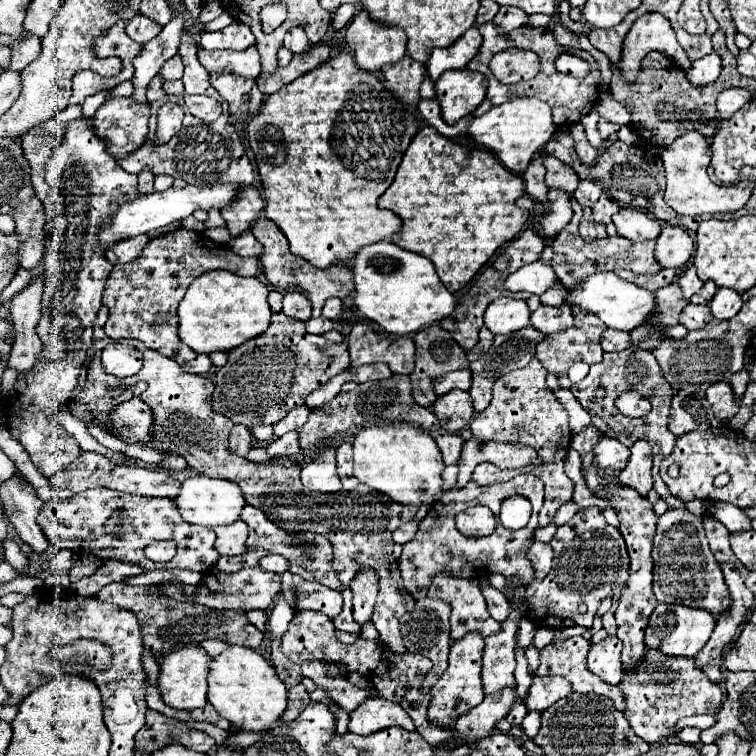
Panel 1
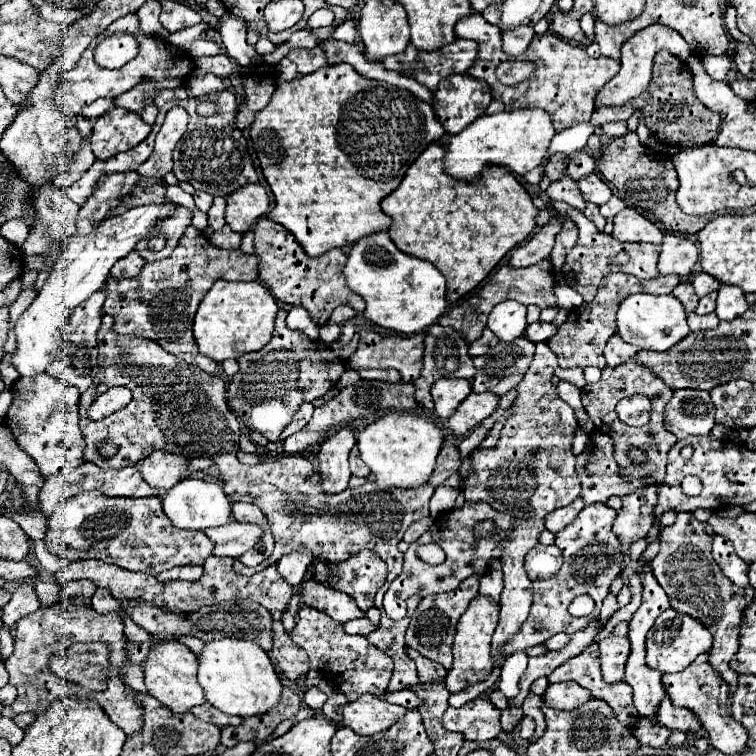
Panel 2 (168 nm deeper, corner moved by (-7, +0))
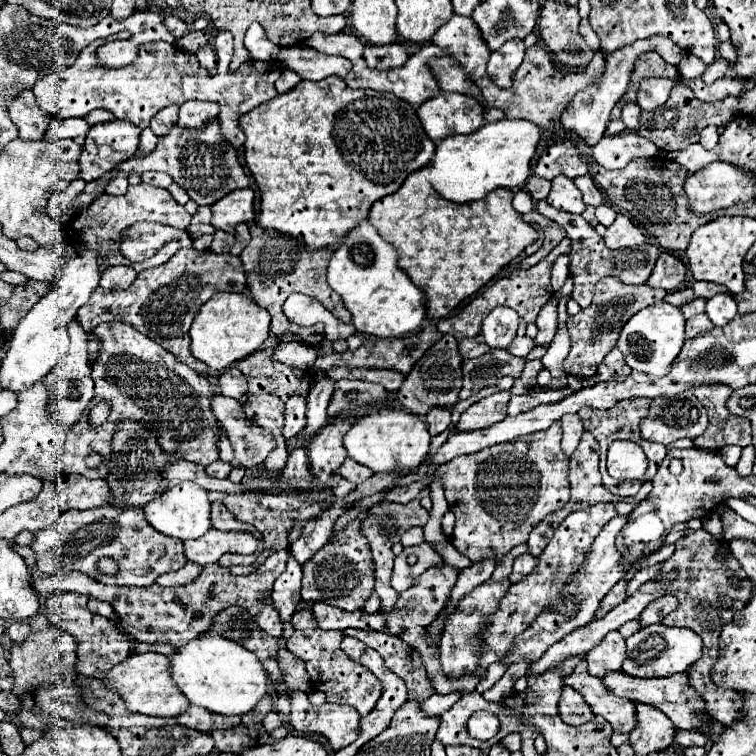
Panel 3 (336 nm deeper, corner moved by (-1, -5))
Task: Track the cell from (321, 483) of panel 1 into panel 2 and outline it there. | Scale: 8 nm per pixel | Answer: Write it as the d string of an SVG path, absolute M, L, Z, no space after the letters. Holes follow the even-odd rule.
M342 428L334 436L330 436L318 450L318 474L322 478L322 488L326 494L338 494L348 488L350 468L348 468L348 452L356 444L354 432L350 428Z

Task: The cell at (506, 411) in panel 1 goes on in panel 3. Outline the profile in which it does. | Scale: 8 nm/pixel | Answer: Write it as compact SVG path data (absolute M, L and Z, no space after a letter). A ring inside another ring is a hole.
M554 423L546 431L530 433L526 437L520 437L518 441L494 445L488 449L482 449L472 455L460 455L450 463L444 463L436 469L434 479L442 481L446 501L450 505L450 511L456 515L456 527L452 533L452 545L470 559L470 555L480 555L480 559L496 557L498 561L504 559L504 555L528 541L530 531L552 511L562 509L568 503L570 497L570 485L568 485L568 457L560 447L562 439L562 427L560 423Z

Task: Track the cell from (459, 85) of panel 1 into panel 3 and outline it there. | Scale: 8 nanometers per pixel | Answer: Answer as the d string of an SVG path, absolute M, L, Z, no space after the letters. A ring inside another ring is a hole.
M442 93L434 99L428 99L420 109L418 109L418 119L422 121L422 127L426 129L426 135L432 141L440 141L450 135L468 135L474 133L484 125L484 107L468 95L462 93Z

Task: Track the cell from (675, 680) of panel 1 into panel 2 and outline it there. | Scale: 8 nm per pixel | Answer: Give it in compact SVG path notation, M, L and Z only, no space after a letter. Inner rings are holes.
M664 696L664 700L660 702L660 708L656 710L656 722L666 728L682 730L688 734L696 734L702 728L702 726L698 726L700 720L696 718L696 714L692 710L674 706L672 700L668 700L668 696Z

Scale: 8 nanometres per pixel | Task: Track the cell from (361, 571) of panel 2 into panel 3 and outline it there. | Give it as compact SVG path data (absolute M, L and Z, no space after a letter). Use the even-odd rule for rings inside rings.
M366 509L360 511L360 515L344 527L344 531L340 531L310 561L306 561L306 565L302 565L304 569L302 599L304 601L308 603L322 601L344 611L358 611L364 607L366 599L374 591L374 561L372 561L370 545L360 531L362 517L366 513L368 513Z

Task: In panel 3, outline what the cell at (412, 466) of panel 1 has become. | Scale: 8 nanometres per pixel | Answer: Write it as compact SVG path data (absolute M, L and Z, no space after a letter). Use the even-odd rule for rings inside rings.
M380 409L376 413L370 413L362 419L358 419L350 431L344 437L344 449L348 451L348 457L358 461L360 465L370 467L374 473L382 471L412 471L416 469L430 449L430 433L426 429L426 423L412 413L406 413L402 409Z

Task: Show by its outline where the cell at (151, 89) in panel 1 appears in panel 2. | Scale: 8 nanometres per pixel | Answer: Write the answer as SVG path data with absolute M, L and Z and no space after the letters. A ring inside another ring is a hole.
M144 80L140 84L136 84L132 90L120 94L114 100L114 104L122 106L122 108L128 108L132 112L140 112L144 108L144 104L146 104L146 94L150 94L154 90L156 90L156 82L154 80Z

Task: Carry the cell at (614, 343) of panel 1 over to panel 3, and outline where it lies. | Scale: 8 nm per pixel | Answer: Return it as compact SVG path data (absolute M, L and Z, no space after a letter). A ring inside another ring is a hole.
M612 349L598 367L598 381L612 381L612 379L626 379L630 375L630 367L624 363L624 357L618 349Z

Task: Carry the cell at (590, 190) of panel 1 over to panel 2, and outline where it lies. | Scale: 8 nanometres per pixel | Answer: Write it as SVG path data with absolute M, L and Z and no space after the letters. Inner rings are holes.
M590 174L590 176L582 178L578 182L578 186L580 186L580 192L582 192L584 200L586 202L594 202L598 206L606 204L610 200L610 196L612 196L608 184L604 184L604 180L598 174Z

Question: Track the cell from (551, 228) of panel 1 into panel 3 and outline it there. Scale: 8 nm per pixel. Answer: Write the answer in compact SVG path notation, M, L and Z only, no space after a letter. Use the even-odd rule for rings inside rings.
M558 175L552 179L552 189L550 189L550 195L546 201L556 209L564 209L564 211L578 213L578 215L586 209L578 187L574 185L572 179L568 179L564 175Z

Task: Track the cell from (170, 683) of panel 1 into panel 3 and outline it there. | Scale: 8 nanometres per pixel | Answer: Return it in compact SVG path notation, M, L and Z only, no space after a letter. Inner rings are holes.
M160 653L130 655L126 661L122 661L122 665L110 669L110 673L106 673L102 683L106 689L116 691L124 699L126 709L132 713L144 713L152 717L178 717L178 713L182 713L190 705L184 693L178 691L176 683L170 677L168 657Z

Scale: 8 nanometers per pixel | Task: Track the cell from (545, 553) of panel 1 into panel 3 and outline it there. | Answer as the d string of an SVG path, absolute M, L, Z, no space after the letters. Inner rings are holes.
M524 553L524 555L520 555L520 557L514 561L514 569L512 569L512 573L510 573L508 579L510 579L512 583L518 583L518 581L524 579L526 575L530 575L536 565L538 565L538 559L532 557L530 553Z

